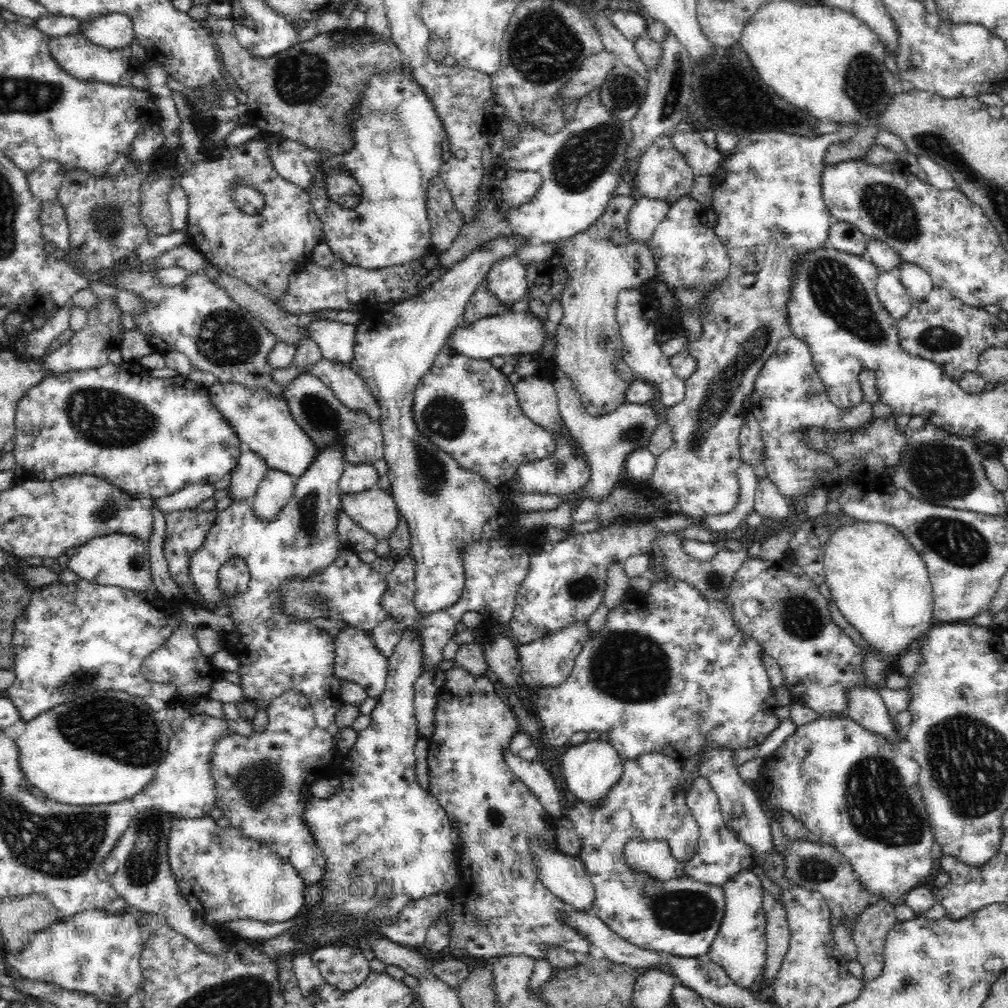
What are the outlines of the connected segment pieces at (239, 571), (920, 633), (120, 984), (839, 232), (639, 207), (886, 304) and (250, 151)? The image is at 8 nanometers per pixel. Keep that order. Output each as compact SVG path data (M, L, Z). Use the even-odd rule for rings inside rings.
M233 556L219 568L216 576L218 597L235 598L248 591L250 570L244 558Z
M880 521L852 522L831 529L830 539L822 548L825 584L831 591L836 608L873 648L887 655L902 655L916 640L924 637L932 624L936 624L933 619L932 583L923 555L894 525Z
M85 910L34 934L22 952L7 953L4 960L20 977L56 983L62 990L92 993L98 1002L103 1000L111 1006L126 1002L138 988L143 988L139 960L145 943L140 931L137 920L130 913Z
M838 222L828 230L828 246L854 256L864 254L868 240L869 237L850 222Z
M640 198L628 214L628 238L646 243L655 228L666 218L671 202L656 198Z
M894 269L877 277L876 290L882 306L892 317L900 320L914 306L906 287L900 281L901 273Z
M260 135L236 148L205 150L206 158L198 162L196 166L184 157L185 170L177 182L188 197L186 229L188 243L195 244L197 252L204 256L207 263L231 276L242 279L252 288L276 302L286 294L290 279L297 273L297 270L311 261L313 248L322 241L322 225L318 215L312 209L309 192L276 173L269 156L269 142L267 137ZM232 180L235 182L239 180L242 185L252 186L255 190L263 192L265 208L260 211L260 214L244 214L236 209L229 194Z

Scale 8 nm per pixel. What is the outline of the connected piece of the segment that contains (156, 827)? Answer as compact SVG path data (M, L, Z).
M156 808L146 809L132 818L126 832L99 867L99 876L104 882L111 882L116 898L123 898L127 904L142 912L157 914L162 923L174 927L192 939L200 949L210 954L223 951L223 942L214 927L204 923L196 914L186 897L180 895L179 884L172 875L168 861L168 834L172 826L172 815Z

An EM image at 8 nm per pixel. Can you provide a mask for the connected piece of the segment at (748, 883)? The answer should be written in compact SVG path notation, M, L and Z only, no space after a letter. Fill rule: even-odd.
M740 870L732 874L723 888L725 914L707 955L722 966L738 986L750 989L756 977L764 970L767 956L766 913L763 907L765 890L752 870Z

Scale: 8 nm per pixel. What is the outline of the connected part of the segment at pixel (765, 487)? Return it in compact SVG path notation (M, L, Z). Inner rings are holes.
M769 477L758 478L753 510L762 519L784 522L790 514L790 499L782 496Z

